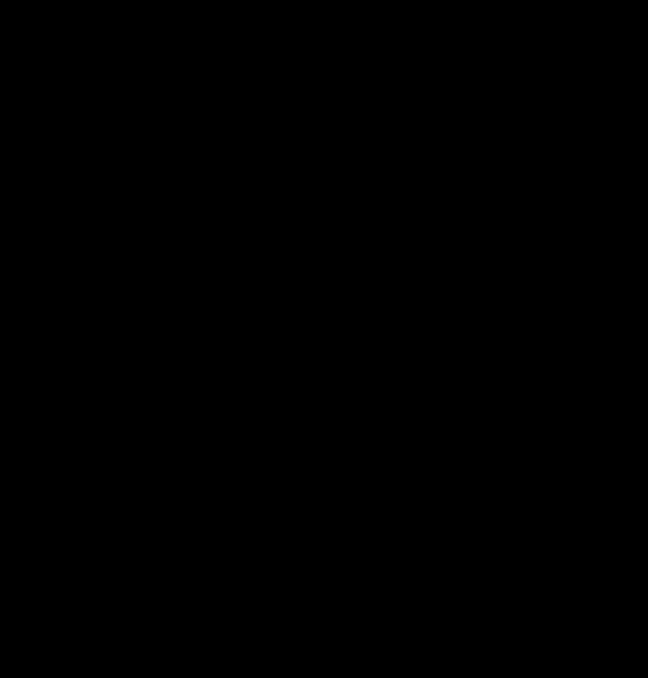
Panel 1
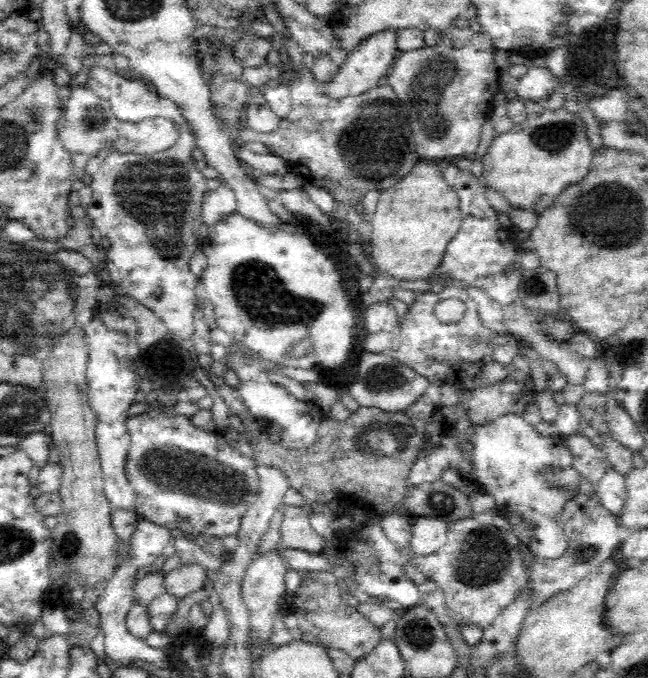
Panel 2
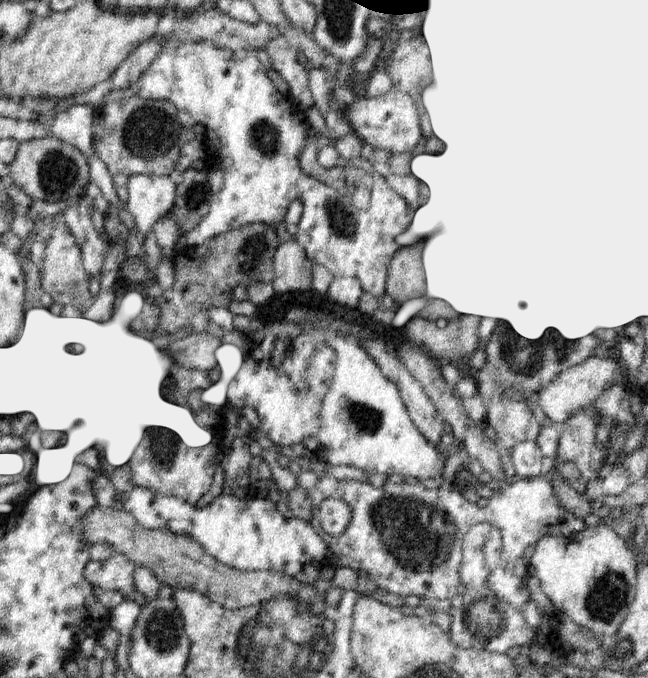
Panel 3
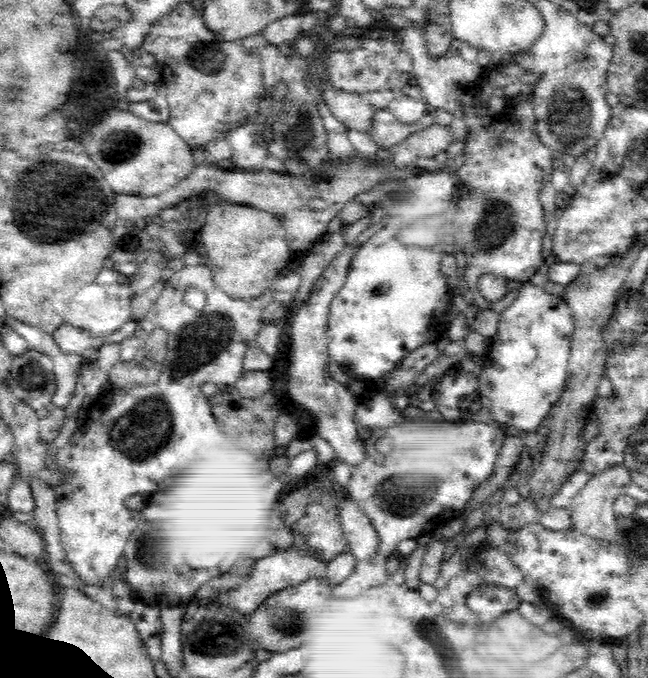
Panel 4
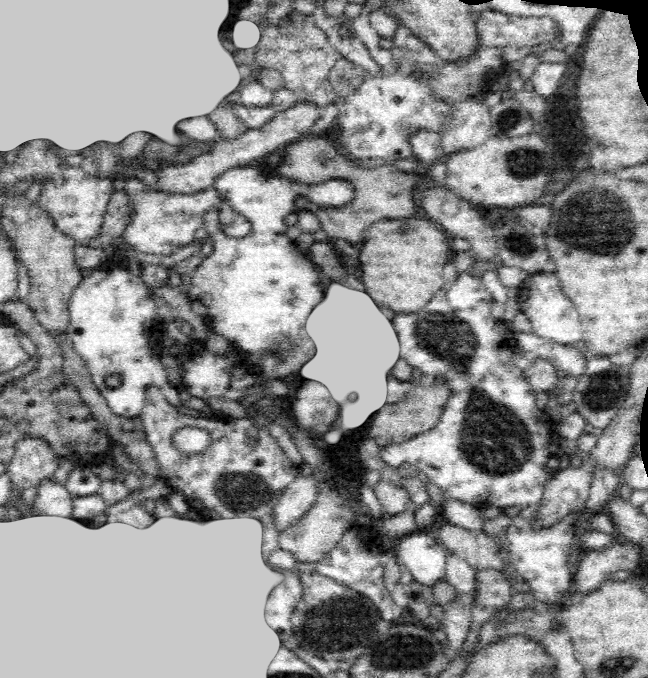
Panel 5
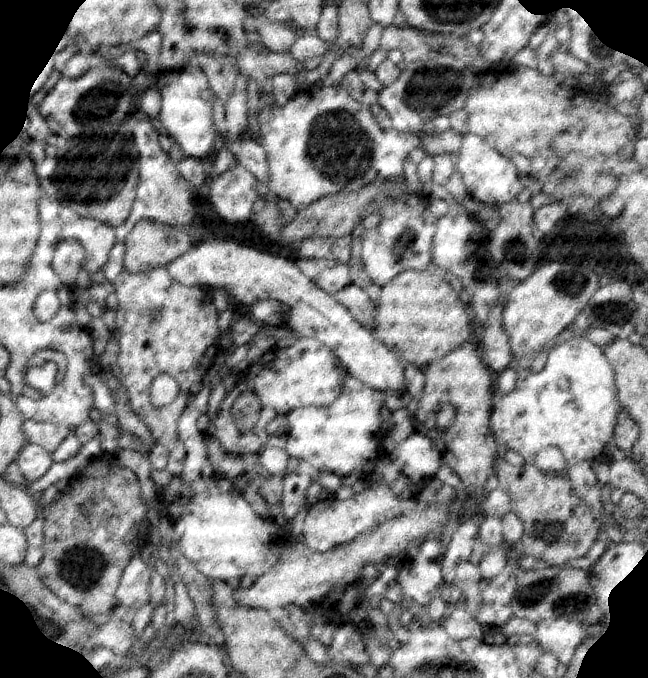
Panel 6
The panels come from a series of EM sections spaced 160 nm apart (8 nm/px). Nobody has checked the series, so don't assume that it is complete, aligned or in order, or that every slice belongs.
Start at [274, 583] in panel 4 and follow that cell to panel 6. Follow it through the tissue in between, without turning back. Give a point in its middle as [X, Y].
[162, 193]

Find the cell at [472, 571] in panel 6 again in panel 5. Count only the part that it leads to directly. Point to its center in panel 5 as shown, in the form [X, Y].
[221, 112]

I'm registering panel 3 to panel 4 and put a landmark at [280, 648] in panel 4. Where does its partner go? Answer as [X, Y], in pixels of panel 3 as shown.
[27, 240]

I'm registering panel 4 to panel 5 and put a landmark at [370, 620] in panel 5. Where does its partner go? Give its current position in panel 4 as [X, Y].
[259, 616]

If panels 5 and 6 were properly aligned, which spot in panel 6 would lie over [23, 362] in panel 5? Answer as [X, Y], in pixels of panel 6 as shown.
[133, 574]

